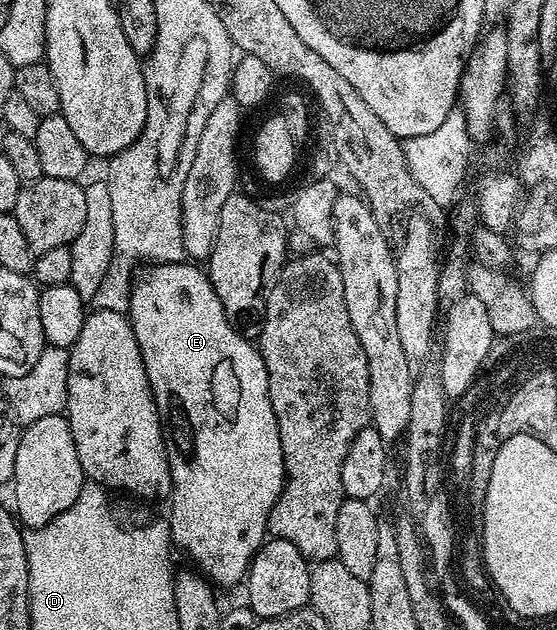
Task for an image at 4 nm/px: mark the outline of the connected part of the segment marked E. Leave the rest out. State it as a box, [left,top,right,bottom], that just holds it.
[127,261,285,588]

